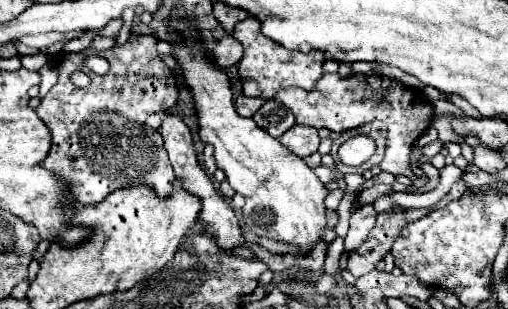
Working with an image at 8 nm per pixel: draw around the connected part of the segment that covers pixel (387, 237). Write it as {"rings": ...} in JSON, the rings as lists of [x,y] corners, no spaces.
{"rings":[[[403,209],[403,211],[385,211],[377,215],[377,223],[371,229],[369,237],[349,253],[347,269],[361,277],[375,269],[375,265],[391,251],[391,245],[399,231],[409,225],[411,221],[417,221],[417,217],[425,215],[427,209]]]}

